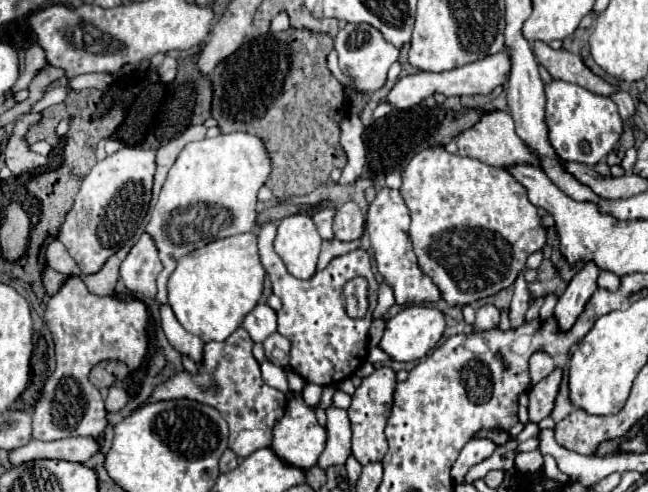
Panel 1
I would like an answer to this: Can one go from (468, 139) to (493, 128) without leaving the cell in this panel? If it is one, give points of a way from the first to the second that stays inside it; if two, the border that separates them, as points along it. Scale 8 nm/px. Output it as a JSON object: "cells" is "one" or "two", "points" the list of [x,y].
{"cells":"one","points":[[495,138]]}

